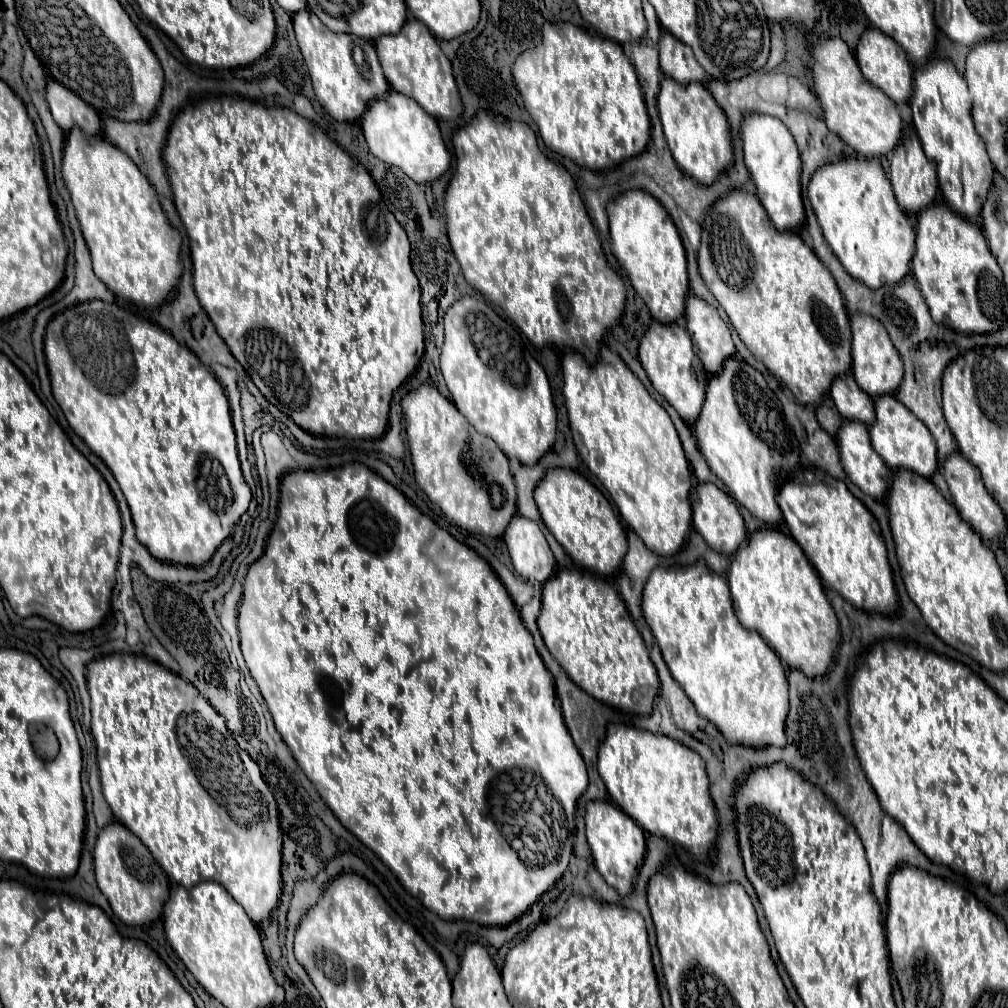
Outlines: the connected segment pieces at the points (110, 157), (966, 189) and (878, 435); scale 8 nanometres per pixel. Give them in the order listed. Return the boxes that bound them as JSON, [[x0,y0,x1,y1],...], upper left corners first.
[[62,128,182,306],[910,60,994,220],[870,396,938,478]]

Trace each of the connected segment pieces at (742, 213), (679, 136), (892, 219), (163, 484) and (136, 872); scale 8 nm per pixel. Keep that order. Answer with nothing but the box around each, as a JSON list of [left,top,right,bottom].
[[698,188,852,406],[658,78,734,184],[808,158,914,288],[44,300,250,568],[94,822,170,926]]

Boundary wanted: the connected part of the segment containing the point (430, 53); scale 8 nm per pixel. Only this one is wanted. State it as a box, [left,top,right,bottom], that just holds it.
[376,20,464,118]

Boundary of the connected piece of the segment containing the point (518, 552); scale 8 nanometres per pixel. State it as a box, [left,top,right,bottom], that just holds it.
[504,516,554,584]

